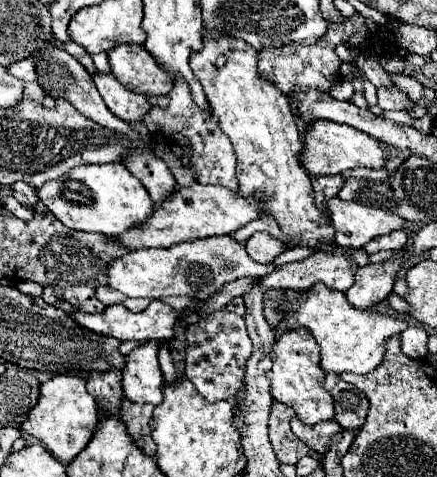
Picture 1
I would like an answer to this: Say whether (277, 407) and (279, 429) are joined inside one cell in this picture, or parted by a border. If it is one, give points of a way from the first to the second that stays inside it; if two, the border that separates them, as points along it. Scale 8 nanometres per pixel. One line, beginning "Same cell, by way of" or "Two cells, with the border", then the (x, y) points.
Same cell, by way of (273, 420), (276, 430)

